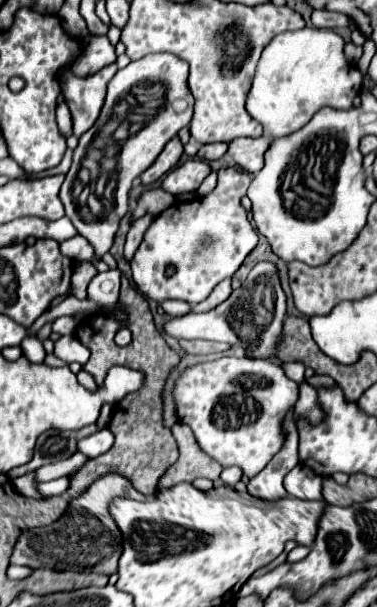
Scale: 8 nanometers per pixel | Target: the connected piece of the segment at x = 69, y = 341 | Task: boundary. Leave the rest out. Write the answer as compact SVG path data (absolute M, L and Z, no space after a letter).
M63 335L59 341L55 341L55 355L65 363L77 361L83 365L89 359L89 349L83 347L75 335Z

